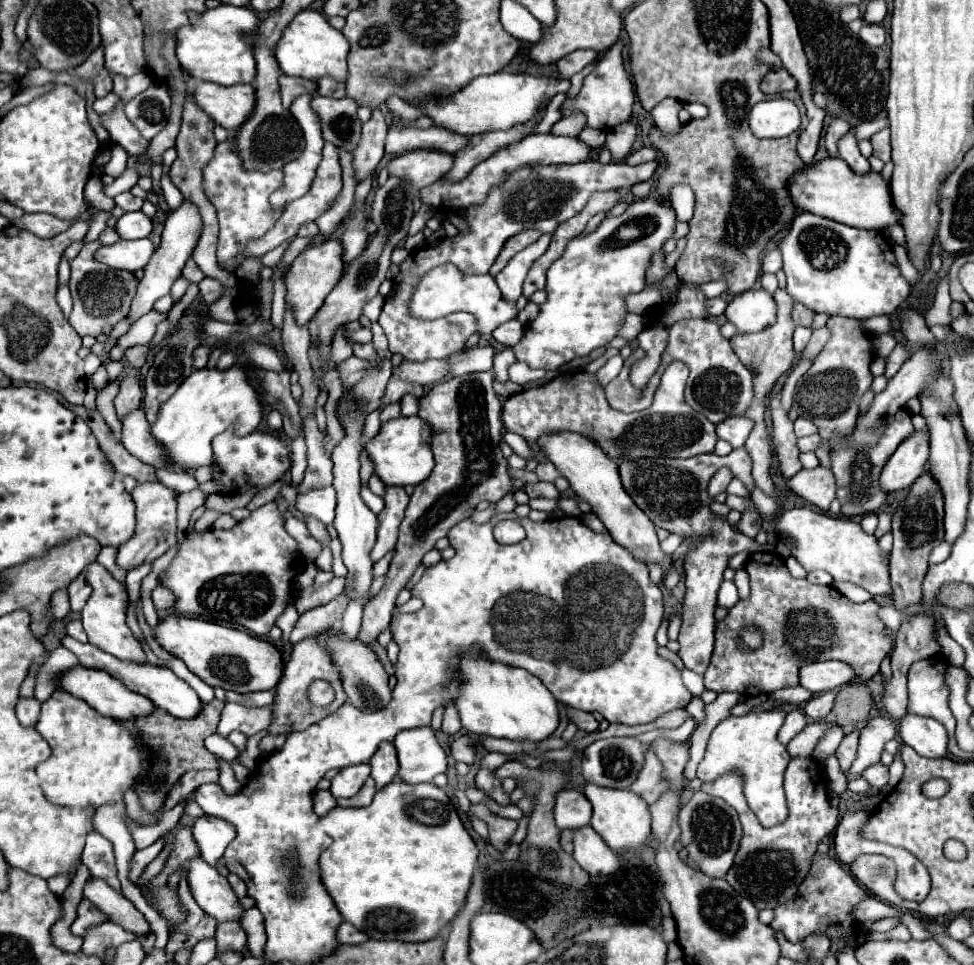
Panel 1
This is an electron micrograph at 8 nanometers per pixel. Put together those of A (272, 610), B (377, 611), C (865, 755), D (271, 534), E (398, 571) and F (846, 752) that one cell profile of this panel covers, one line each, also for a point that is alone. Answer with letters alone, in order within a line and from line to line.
A D
B E
C
F

